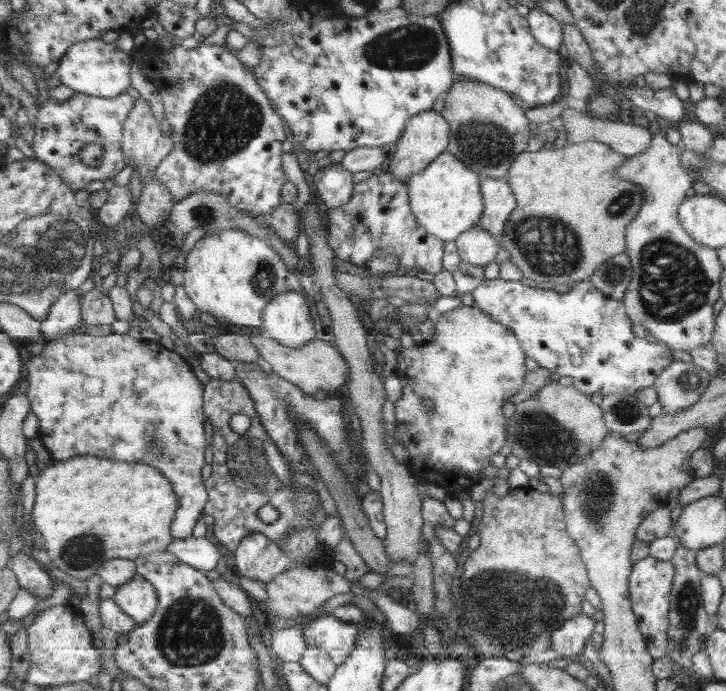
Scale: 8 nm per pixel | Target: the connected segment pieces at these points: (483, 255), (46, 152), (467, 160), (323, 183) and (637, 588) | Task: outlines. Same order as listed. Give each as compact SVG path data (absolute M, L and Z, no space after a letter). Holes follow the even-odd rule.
M479 226L459 236L456 246L462 261L482 267L493 261L498 249L498 243L493 236Z
M75 93L66 100L49 99L38 109L33 126L35 134L31 147L34 156L51 165L75 192L85 190L85 186L93 180L115 178L125 168L122 140L126 120L133 107L134 98L127 93L111 98ZM91 142L105 146L105 158L87 161L79 156L82 146Z
M461 75L451 90L444 96L442 115L450 122L451 143L447 151L462 159L467 168L481 176L492 179L505 179L520 152L525 150L527 132L526 113L511 100L509 94L490 84Z
M341 163L319 168L313 176L317 195L328 208L339 208L353 196L353 173Z
M649 555L640 559L631 566L631 572L627 576L627 589L629 589L629 600L631 611L637 620L637 629L645 639L645 646L652 660L662 657L666 658L667 650L667 626L669 597L674 573L673 565L669 561L663 562Z

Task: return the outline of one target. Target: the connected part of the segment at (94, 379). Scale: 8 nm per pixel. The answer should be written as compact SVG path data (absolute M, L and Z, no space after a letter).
M109 333L105 336L93 336L88 334L76 334L74 338L62 337L50 340L43 340L35 346L34 357L26 364L28 368L28 389L26 396L30 400L31 411L40 420L39 437L53 458L53 461L66 461L76 456L93 455L101 458L121 461L124 463L147 463L157 467L163 472L173 484L175 493L179 496L179 510L175 514L175 521L171 530L176 539L186 539L192 536L193 529L197 527L197 520L201 514L205 513L205 507L210 502L210 496L203 482L203 466L205 462L205 450L207 450L207 430L205 430L204 420L208 420L204 412L204 389L203 382L195 376L191 364L187 362L185 356L177 354L174 350L169 350L159 343L151 340L133 338L129 334Z

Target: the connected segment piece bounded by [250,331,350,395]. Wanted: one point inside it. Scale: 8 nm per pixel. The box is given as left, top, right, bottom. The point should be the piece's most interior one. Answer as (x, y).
(319, 366)

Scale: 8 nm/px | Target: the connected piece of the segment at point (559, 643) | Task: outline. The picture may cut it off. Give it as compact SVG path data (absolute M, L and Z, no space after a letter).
M582 612L575 613L573 617L565 620L564 625L549 636L549 648L559 653L561 658L582 652L588 636L593 633L595 618Z

